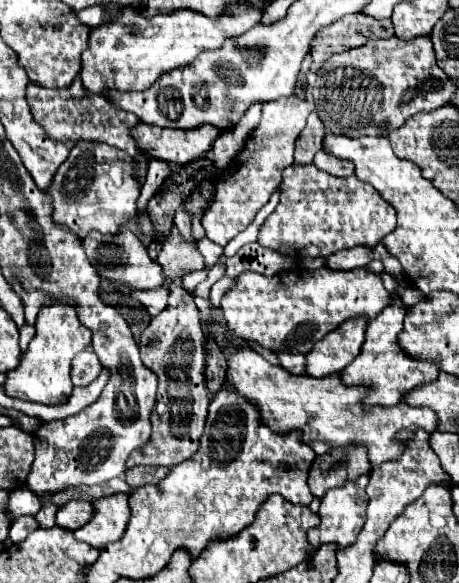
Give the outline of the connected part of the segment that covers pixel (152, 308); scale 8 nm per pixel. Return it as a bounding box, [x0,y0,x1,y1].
[131,288,169,316]

